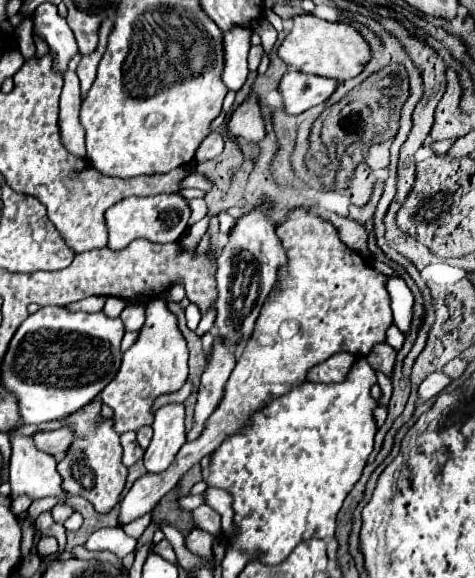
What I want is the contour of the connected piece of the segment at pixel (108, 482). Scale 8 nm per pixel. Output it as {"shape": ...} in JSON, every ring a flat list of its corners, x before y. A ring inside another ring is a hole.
{"shape":[[96,397,86,407,64,419,64,423,74,433,74,441,68,447,64,459,58,463,58,471,64,479,66,491,86,497,98,513,108,513,118,503,128,471,122,465,122,445,120,445,120,435,114,429,114,421,102,417,100,409,102,409,102,399]]}

